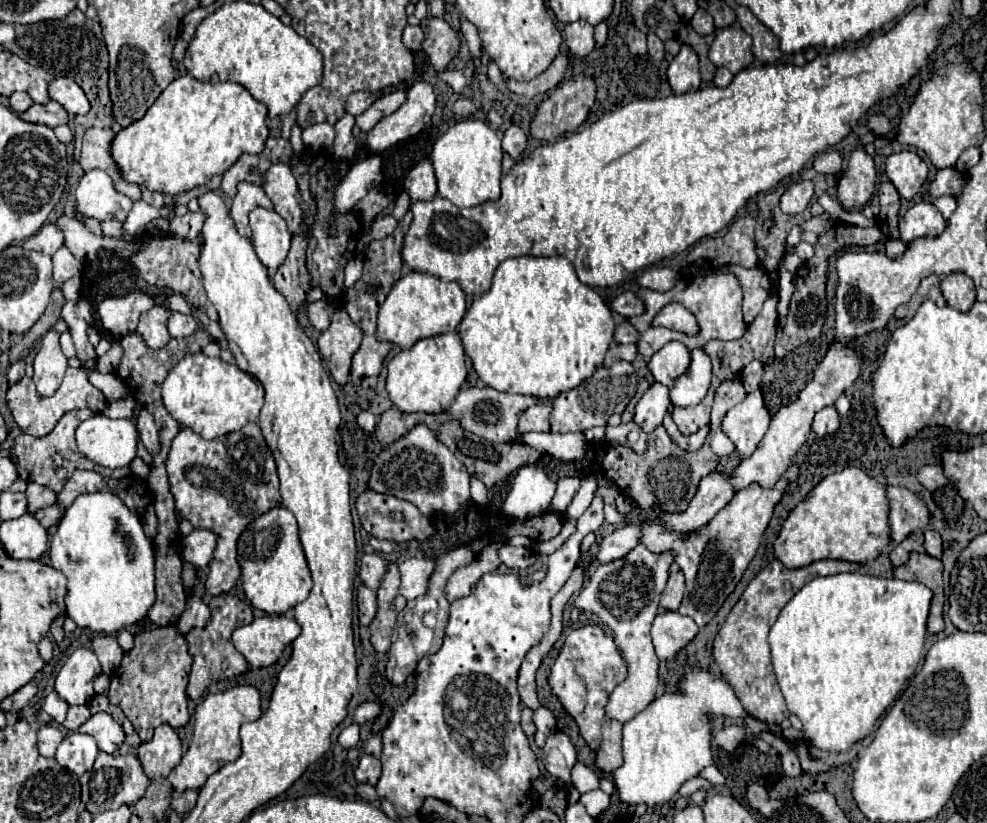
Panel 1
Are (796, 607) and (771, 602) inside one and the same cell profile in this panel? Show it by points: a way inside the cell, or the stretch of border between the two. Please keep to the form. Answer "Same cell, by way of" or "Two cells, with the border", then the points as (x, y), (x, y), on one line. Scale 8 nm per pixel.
Two cells, with the border (769, 630), (772, 628), (773, 622), (776, 622), (780, 611), (792, 599), (793, 594), (798, 593), (808, 582)

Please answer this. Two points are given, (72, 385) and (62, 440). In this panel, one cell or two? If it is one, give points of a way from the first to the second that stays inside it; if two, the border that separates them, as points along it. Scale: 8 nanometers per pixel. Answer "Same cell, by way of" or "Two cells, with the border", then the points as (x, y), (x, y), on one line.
Two cells, with the border (21, 432), (33, 435), (34, 437), (44, 437), (44, 435), (48, 435), (54, 429), (56, 423), (68, 411), (86, 408), (94, 411), (95, 414)

